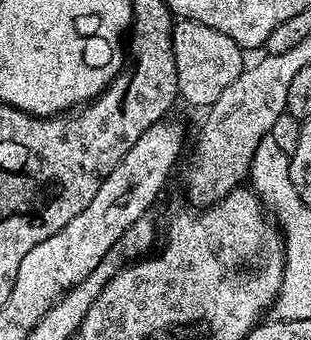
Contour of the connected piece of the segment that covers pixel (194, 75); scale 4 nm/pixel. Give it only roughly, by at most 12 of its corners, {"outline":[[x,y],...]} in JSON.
{"outline":[[173,27],[179,97],[209,107],[245,68],[229,35]]}

